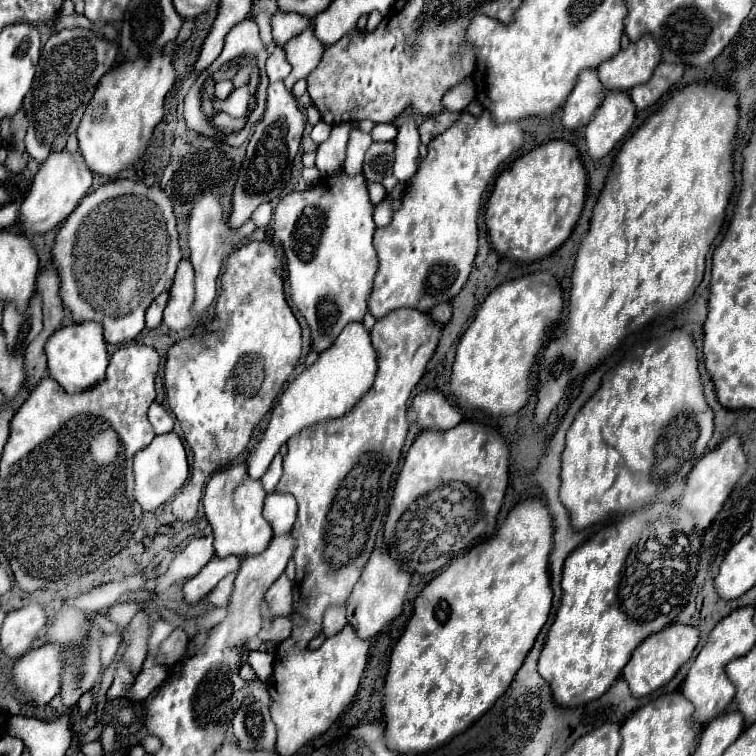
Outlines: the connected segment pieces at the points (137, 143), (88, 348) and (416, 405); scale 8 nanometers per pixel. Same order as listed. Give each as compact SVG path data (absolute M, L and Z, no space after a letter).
M160 49L152 51L150 57L124 61L104 73L76 129L80 153L90 171L114 177L140 159L140 155L146 151L154 127L164 117L164 97L174 83L174 63Z
M80 323L60 327L48 341L46 341L46 357L48 357L48 375L60 383L66 393L80 393L104 381L104 373L108 367L108 353L106 341L102 337L100 323Z
M428 389L418 393L412 399L412 411L416 415L416 423L422 429L452 429L462 421L462 413L450 405L450 401L436 389Z

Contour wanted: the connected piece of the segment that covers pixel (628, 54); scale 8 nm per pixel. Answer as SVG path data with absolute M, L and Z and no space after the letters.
M644 35L612 59L604 61L596 71L606 89L630 91L632 85L640 85L652 77L652 71L660 59L662 57L656 41L652 35Z

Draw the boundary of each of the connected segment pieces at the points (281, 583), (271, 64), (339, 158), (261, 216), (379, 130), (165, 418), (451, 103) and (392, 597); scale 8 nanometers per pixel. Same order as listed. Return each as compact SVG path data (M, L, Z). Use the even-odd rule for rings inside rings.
M280 575L280 579L266 591L264 601L268 603L272 619L288 617L292 613L292 581L288 581L286 575Z
M276 47L274 53L268 57L266 61L266 75L268 75L268 81L274 83L274 81L282 81L286 79L290 73L290 65L286 61L286 55L284 55L284 49L282 47Z
M334 125L330 137L318 147L316 153L316 167L320 173L336 173L344 165L344 153L346 153L346 139L348 139L348 129L346 125Z
M266 203L266 205L260 205L260 209L256 209L254 211L254 215L252 215L252 221L256 223L256 227L266 227L268 225L268 221L272 219L272 206L270 203Z
M392 123L375 124L371 131L371 136L375 142L394 141L394 137L396 137L396 127L394 127Z
M154 403L154 405L150 407L150 411L148 411L148 421L152 423L156 435L164 435L164 433L172 431L172 425L174 425L172 417L168 415L168 411L166 411L162 405L158 405L158 403Z
M466 77L460 85L452 87L444 95L442 107L444 111L464 111L472 99L474 99L474 83L472 83L472 77Z
M374 549L366 567L364 567L364 571L362 571L360 581L356 583L352 595L348 597L348 603L346 603L348 623L364 639L376 635L388 621L396 619L402 613L408 585L410 585L410 573L402 571L400 565L388 553Z

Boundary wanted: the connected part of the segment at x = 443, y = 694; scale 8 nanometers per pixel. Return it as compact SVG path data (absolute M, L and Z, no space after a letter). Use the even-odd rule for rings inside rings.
M524 499L524 501L514 505L514 509L508 513L504 523L500 525L498 533L488 543L474 547L468 555L462 555L462 557L456 557L454 561L450 561L450 565L446 565L422 589L422 593L414 601L414 615L408 621L404 635L400 637L400 641L392 649L390 667L388 667L388 675L386 675L386 683L384 683L384 719L386 719L386 745L388 745L388 749L396 751L400 755L406 755L406 753L426 753L426 751L434 751L434 749L446 745L452 737L464 733L480 715L484 715L494 705L494 701L510 687L516 671L524 663L524 657L532 649L532 645L534 645L534 641L536 641L536 637L538 637L540 629L544 627L548 613L550 613L552 589L550 589L548 565L550 565L550 553L552 553L552 535L554 535L554 523L552 523L552 515L550 515L548 507L540 499Z

